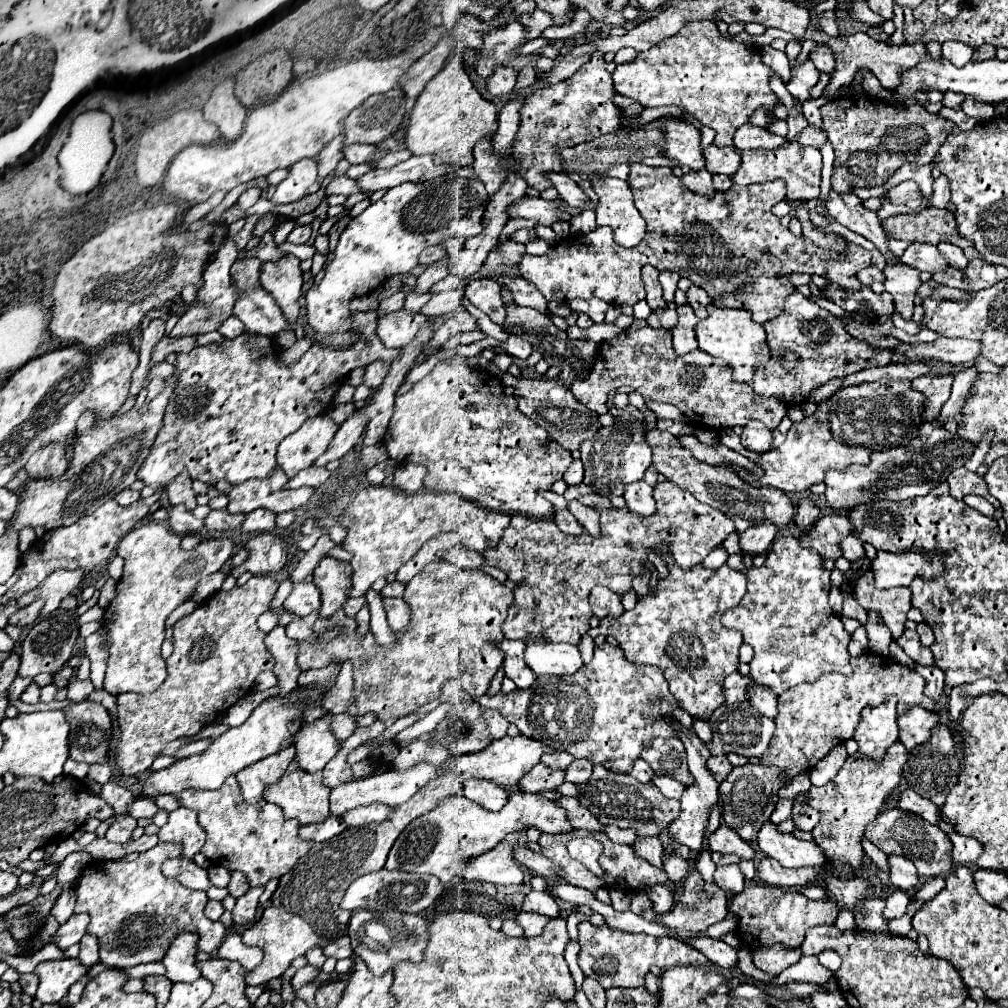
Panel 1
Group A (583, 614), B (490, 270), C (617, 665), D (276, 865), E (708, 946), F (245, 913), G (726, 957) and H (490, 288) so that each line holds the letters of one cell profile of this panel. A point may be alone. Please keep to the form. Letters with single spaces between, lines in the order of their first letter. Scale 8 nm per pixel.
A
B
C
D
E G
F
H

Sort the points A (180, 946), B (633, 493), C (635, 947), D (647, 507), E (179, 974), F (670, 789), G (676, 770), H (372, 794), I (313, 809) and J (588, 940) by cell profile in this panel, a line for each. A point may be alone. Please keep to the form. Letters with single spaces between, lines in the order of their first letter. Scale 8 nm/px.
A E
B D
C J
F
G
H
I

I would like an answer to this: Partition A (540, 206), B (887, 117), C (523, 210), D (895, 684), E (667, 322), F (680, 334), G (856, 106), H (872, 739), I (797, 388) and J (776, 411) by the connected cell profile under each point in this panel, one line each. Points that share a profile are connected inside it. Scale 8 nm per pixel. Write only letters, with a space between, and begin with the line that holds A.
A C
B G
D
E
F
H
I
J

